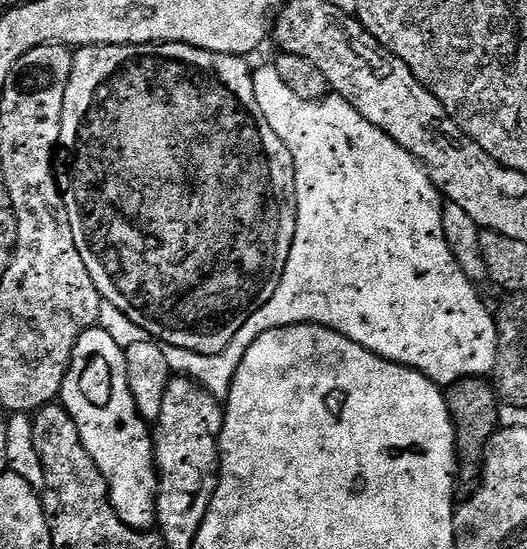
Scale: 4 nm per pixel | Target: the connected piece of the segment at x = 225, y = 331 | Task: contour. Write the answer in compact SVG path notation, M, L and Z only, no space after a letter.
M84 45L76 48L73 56L75 62L69 79L69 87L65 91L59 145L62 148L67 148L71 152L72 159L75 160L71 165L71 182L65 185L63 202L67 205L67 214L69 215L69 223L73 227L73 239L77 243L77 251L81 251L81 259L104 302L112 305L117 311L121 311L129 319L133 319L133 323L137 323L137 327L145 327L145 331L149 331L152 339L163 345L181 347L201 355L209 355L210 357L217 355L221 351L225 351L225 347L229 347L233 335L237 335L237 331L241 331L245 319L249 319L249 315L253 315L261 307L265 307L265 303L269 303L269 299L273 299L273 295L281 283L281 275L285 271L285 263L289 259L289 251L293 247L295 228L297 227L293 155L289 151L289 147L285 147L285 143L279 138L279 133L273 131L273 127L269 127L269 119L265 119L265 115L261 115L261 107L257 104L257 95L253 91L252 66L247 66L248 62L244 58L234 57L232 53L214 53L192 45Z

